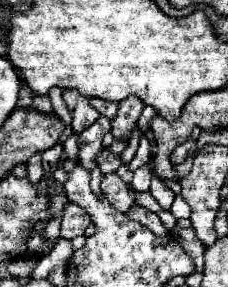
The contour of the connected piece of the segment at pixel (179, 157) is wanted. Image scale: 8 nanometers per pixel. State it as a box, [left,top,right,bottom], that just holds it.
[170,129,200,165]

